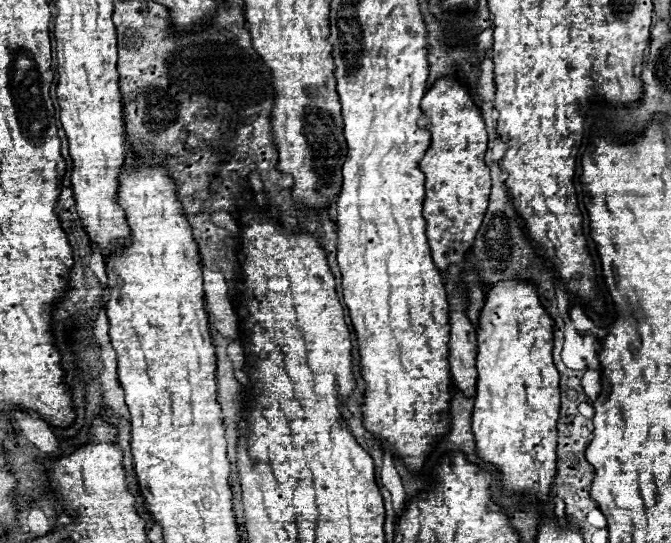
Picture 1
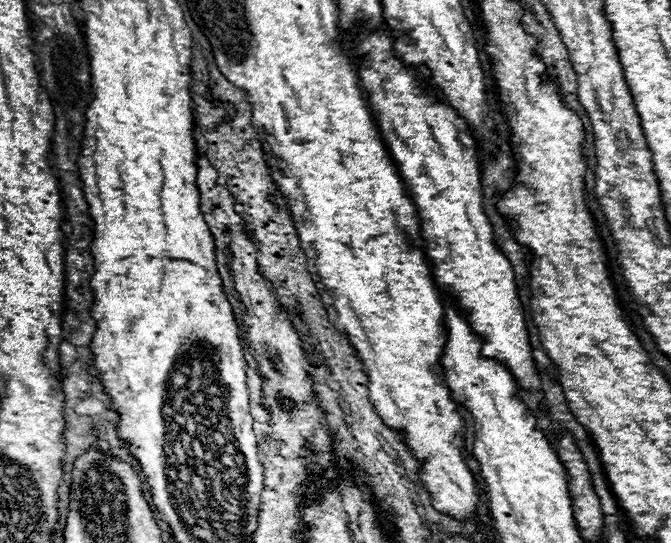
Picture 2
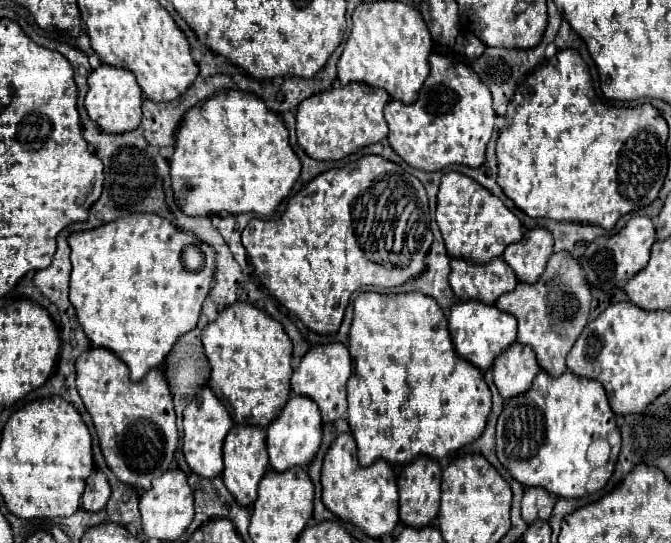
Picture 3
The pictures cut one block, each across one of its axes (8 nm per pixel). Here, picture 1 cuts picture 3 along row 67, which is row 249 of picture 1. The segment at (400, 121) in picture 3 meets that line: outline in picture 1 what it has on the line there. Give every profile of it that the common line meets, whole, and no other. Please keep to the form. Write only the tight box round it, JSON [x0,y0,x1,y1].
[420,78,490,276]

